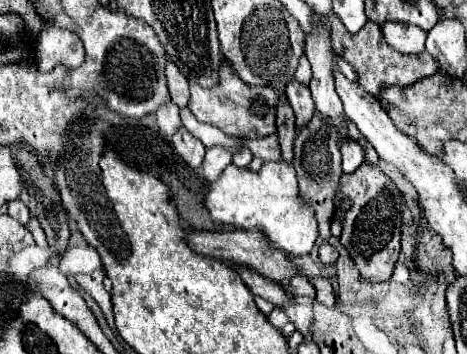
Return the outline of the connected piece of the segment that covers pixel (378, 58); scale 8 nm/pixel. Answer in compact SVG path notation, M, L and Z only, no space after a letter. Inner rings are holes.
M332 20L330 22L332 26L332 46L334 46L334 52L338 56L342 56L346 62L350 62L358 74L358 84L372 96L380 96L380 90L382 88L388 88L388 86L408 86L420 78L426 78L426 76L432 76L440 64L436 62L436 58L428 52L422 52L422 54L400 54L398 50L390 48L386 42L384 42L384 36L382 36L382 28L380 24L376 22L366 22L364 28L358 32L358 34L350 34L340 20Z

